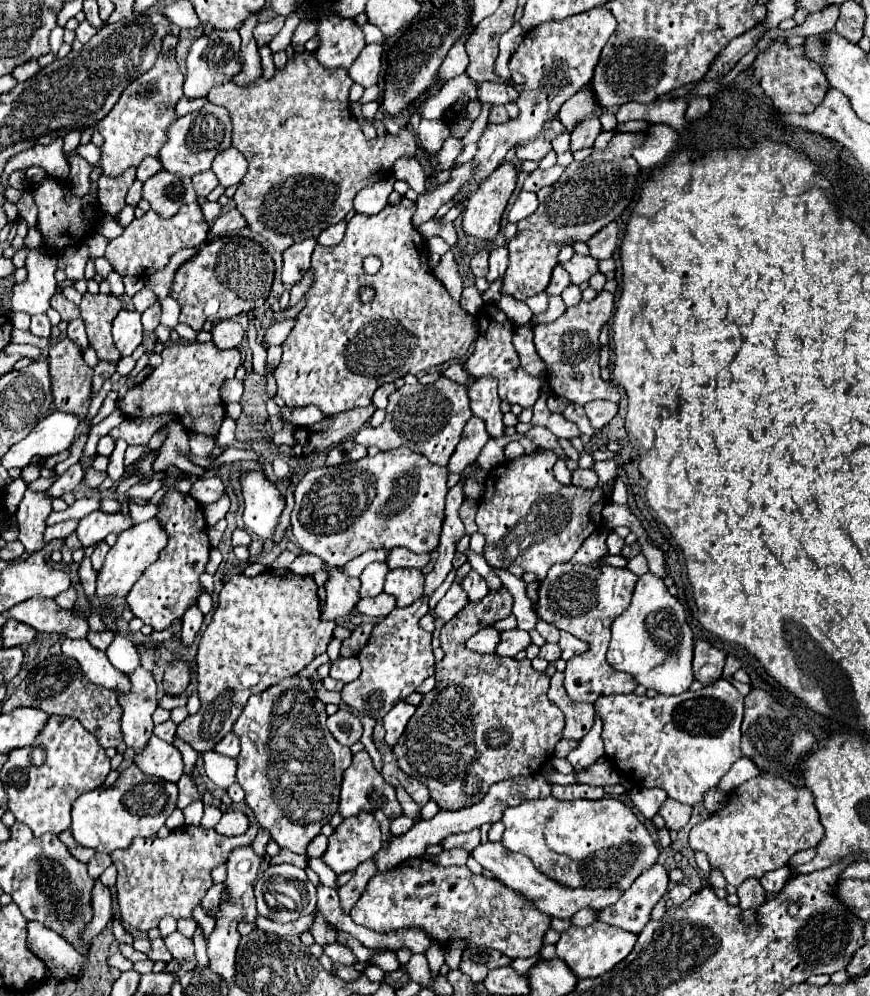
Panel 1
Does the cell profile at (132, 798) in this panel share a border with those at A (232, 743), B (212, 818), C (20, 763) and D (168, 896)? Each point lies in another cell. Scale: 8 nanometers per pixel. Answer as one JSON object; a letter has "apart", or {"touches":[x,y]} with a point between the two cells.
{"A":"apart","B":"apart","C":{"touches":[76,799]},"D":{"touches":[132,840]}}

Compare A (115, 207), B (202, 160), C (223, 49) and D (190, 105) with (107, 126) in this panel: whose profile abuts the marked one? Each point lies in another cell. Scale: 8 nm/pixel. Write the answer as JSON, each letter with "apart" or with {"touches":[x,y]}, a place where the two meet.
{"A":{"touches":[121,173]},"B":{"touches":[165,137]},"C":{"touches":[182,85]},"D":{"touches":[175,106]}}

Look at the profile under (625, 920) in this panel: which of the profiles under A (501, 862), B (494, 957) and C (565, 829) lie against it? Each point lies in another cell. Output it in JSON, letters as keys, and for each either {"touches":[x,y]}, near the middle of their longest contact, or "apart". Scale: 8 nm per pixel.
{"A":{"touches":[613,903]},"B":"apart","C":{"touches":[640,874]}}

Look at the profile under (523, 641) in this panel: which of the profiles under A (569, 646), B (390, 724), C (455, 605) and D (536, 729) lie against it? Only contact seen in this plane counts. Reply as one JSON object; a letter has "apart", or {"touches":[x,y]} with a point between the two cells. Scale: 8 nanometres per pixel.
{"A":"apart","B":"apart","C":"apart","D":{"touches":[503,656]}}

